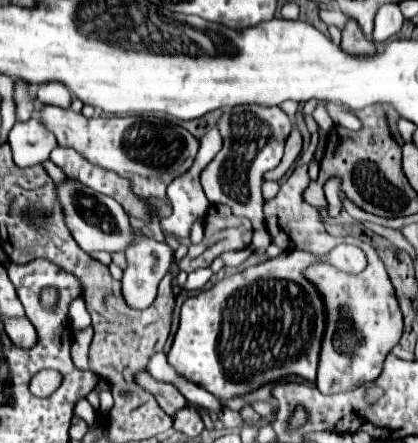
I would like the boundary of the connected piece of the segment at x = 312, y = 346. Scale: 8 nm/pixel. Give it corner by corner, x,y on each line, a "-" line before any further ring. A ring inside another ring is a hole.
285,251
275,259
223,277
211,289
199,291
197,295
189,297
181,307
179,329
167,353
169,363
177,369
179,375
197,383
219,399
231,399
235,395
249,393
263,383
279,381
281,377
291,373
301,375
313,383
325,321
321,297
301,273
315,261
319,261
319,257
315,255
303,251

